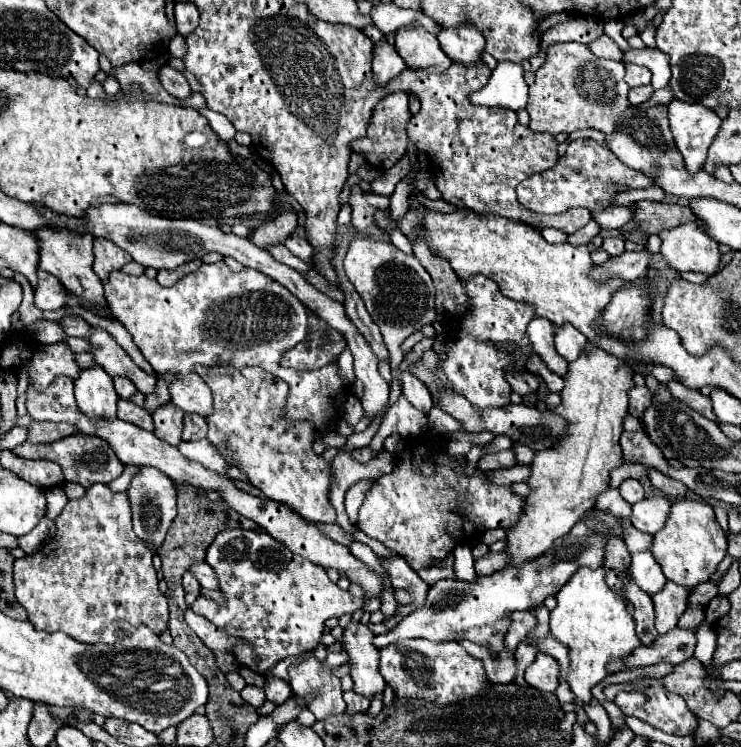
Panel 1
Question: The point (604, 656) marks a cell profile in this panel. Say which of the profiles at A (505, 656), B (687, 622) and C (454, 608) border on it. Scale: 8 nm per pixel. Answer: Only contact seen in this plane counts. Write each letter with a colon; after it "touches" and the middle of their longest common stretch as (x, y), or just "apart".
A: apart
B: apart
C: touches (574, 572)

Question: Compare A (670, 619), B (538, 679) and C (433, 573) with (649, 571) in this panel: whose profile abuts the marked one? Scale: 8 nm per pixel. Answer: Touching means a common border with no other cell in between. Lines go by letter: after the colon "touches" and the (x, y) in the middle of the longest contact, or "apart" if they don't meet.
A: touches (660, 588)
B: apart
C: apart

